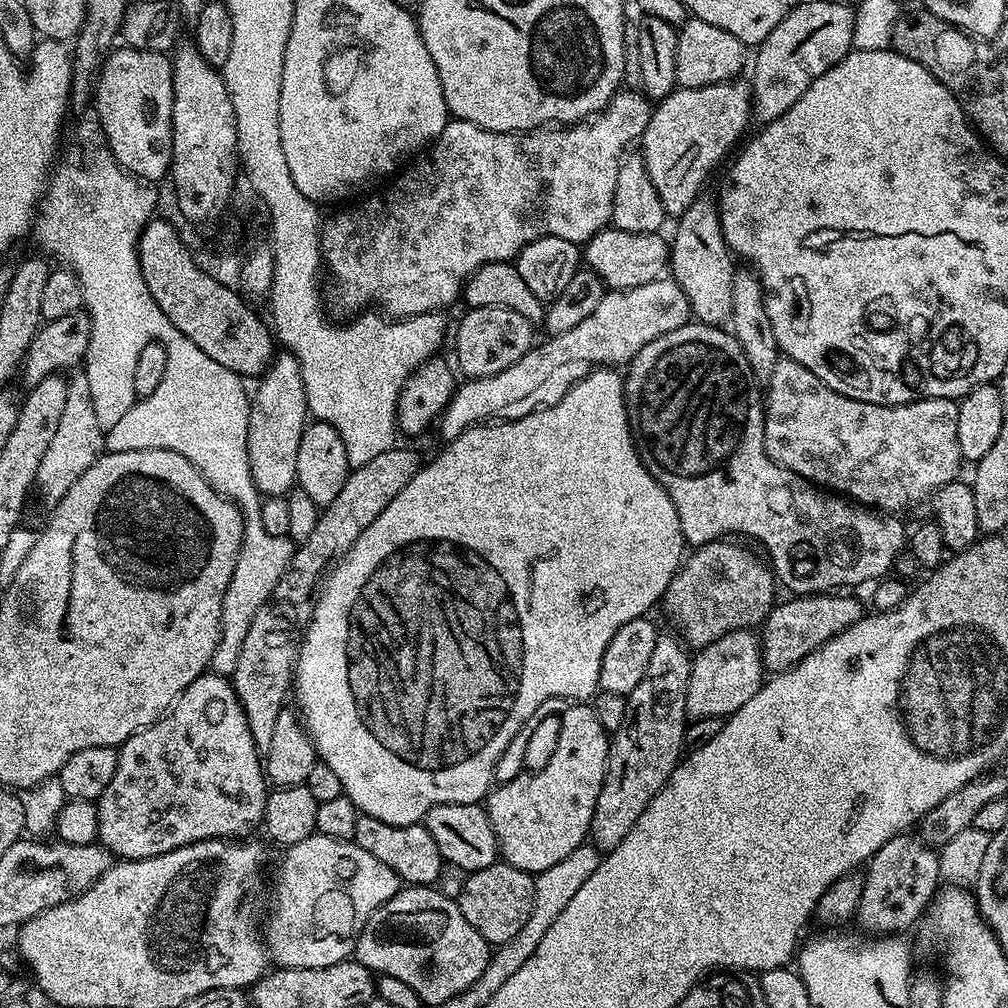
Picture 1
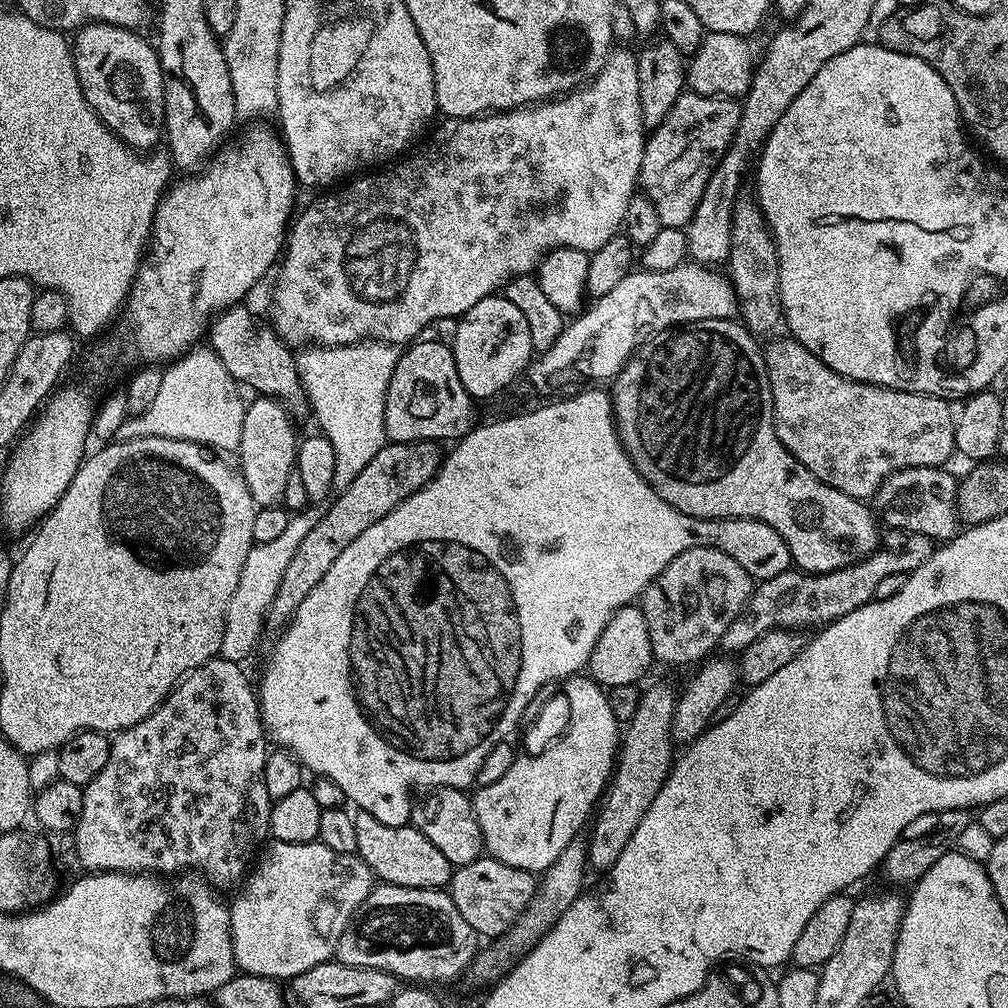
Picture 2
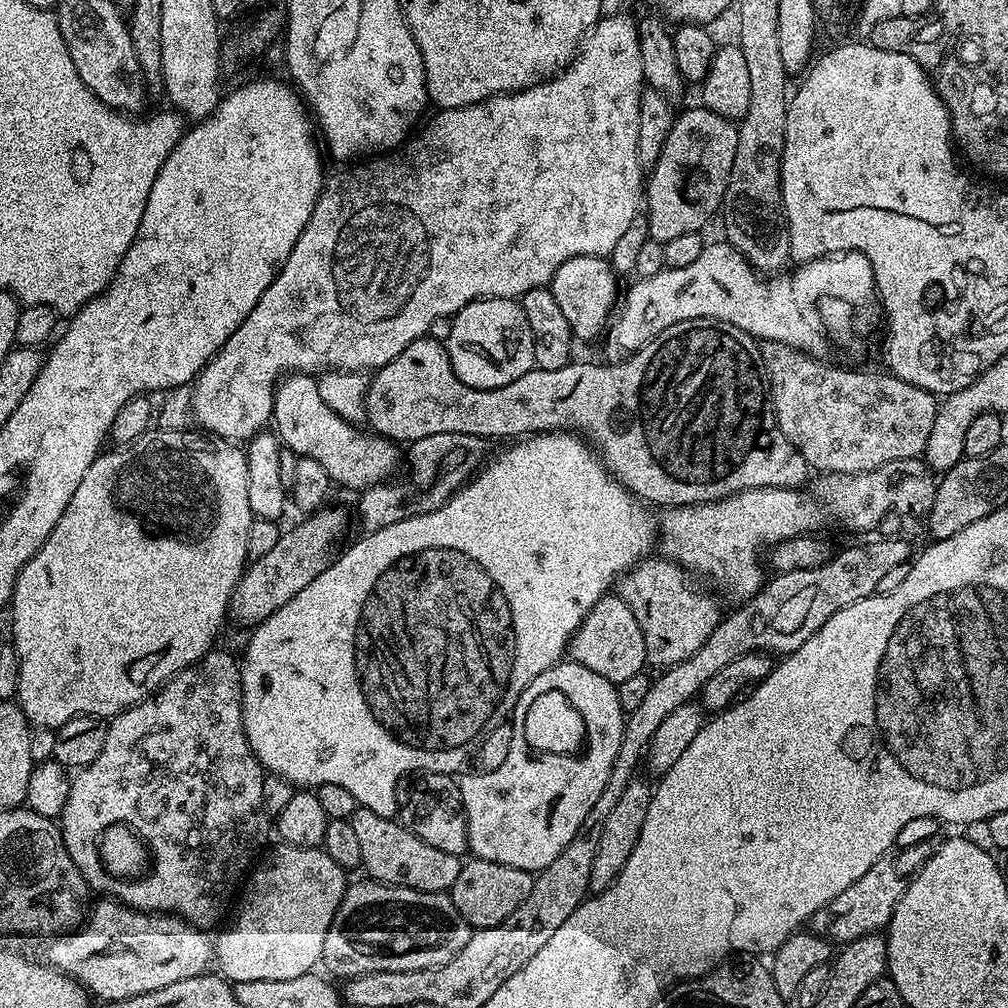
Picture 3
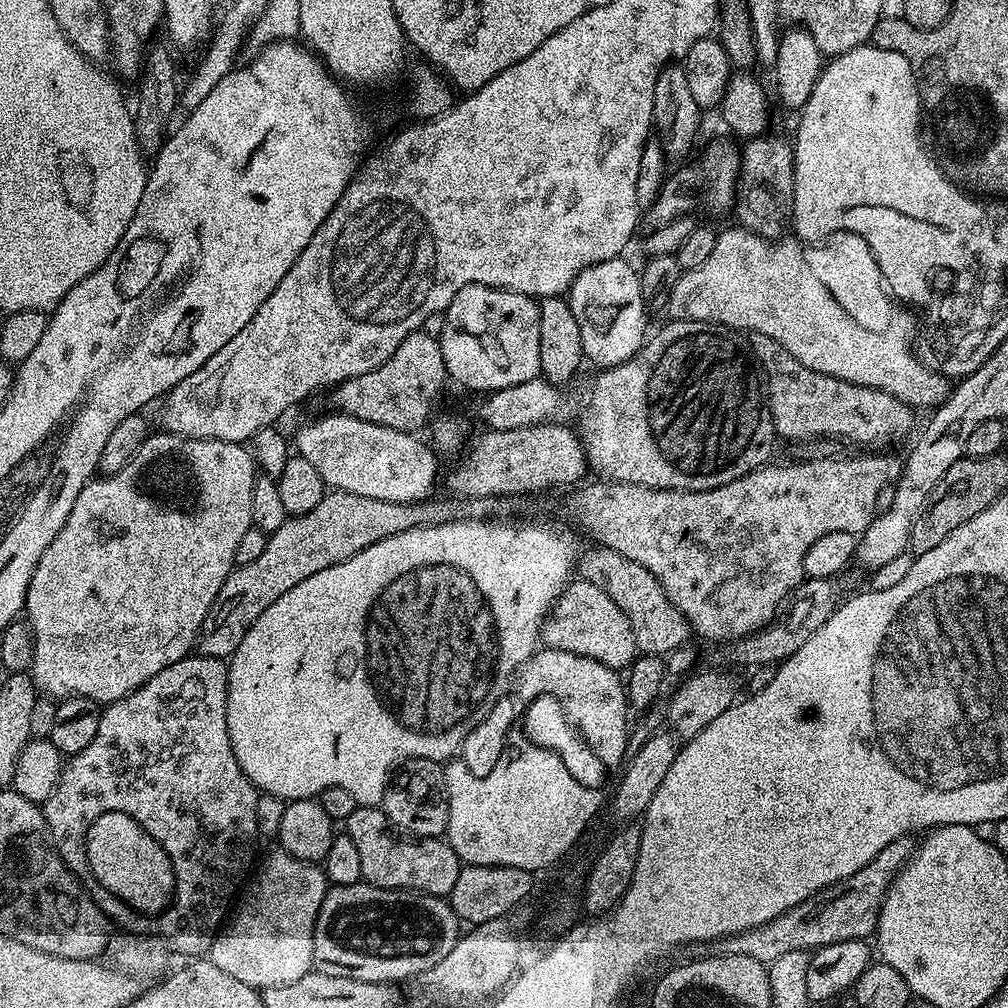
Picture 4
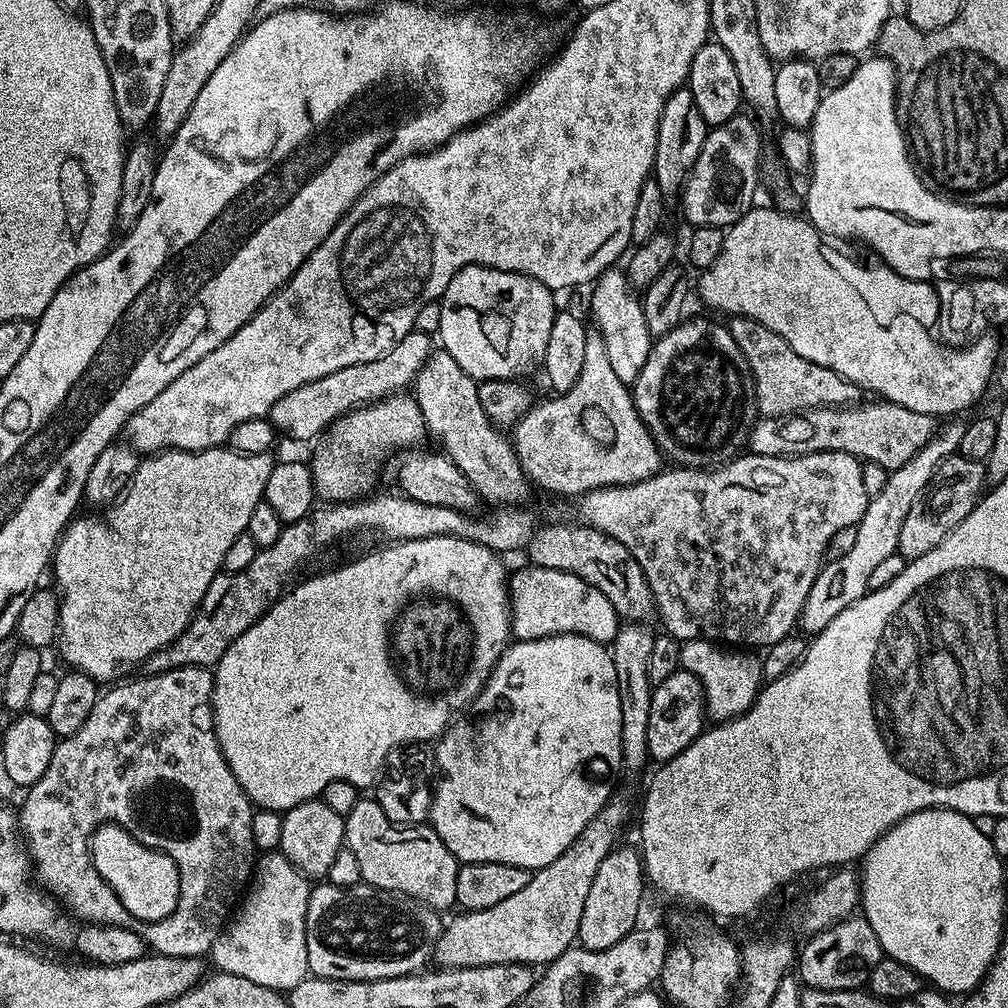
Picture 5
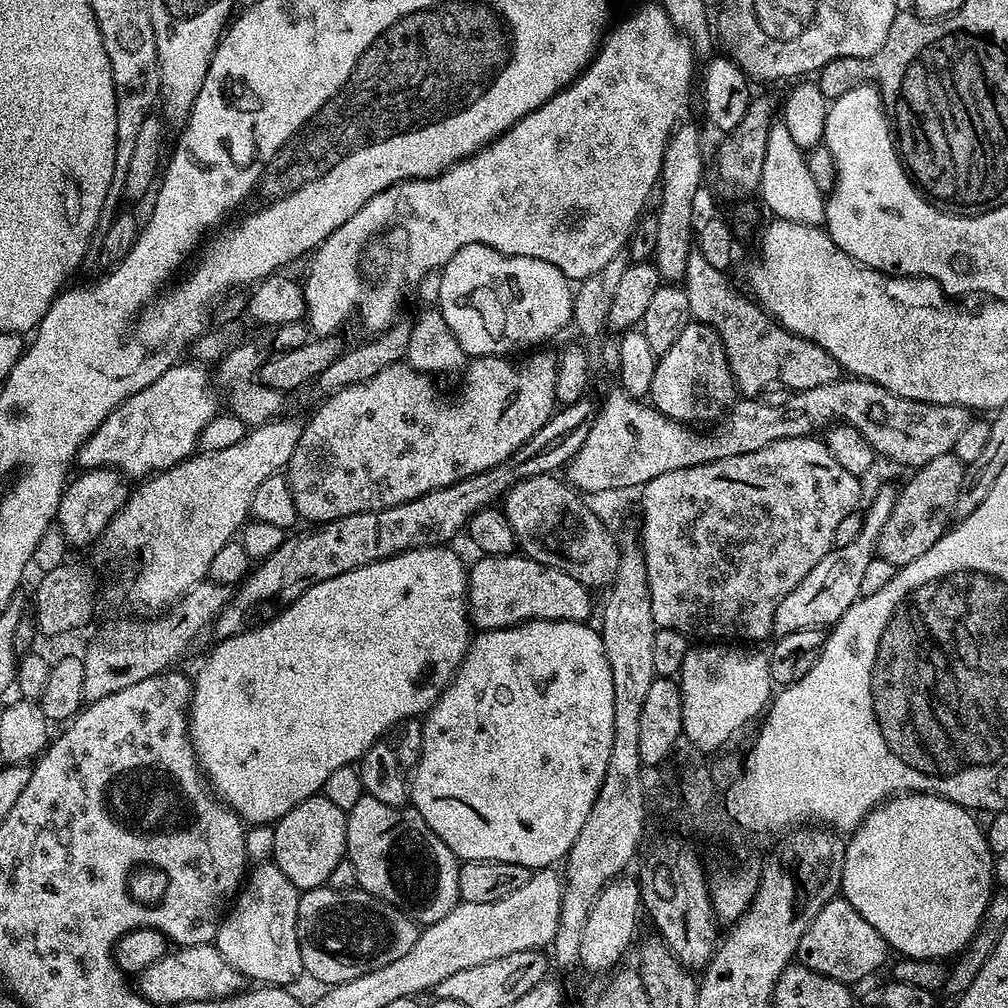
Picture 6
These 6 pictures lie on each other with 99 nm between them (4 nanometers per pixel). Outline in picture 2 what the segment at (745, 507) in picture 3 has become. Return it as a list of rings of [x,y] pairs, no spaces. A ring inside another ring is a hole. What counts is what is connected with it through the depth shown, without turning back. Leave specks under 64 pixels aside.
[[[944,466],[907,468],[886,478],[874,497],[874,508],[879,519],[888,528],[900,528],[907,534],[926,534],[934,542],[951,540],[961,527],[962,521],[956,513],[958,480],[957,477],[952,477],[948,470]]]

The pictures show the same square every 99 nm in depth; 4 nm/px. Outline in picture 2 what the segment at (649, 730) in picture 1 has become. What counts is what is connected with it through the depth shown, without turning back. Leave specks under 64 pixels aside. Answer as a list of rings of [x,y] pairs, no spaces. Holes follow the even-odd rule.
[[[652,684],[641,691],[638,710],[620,741],[610,783],[595,809],[590,824],[592,833],[586,836],[588,863],[593,869],[607,870],[618,862],[618,854],[626,850],[626,842],[630,842],[634,830],[638,830],[638,822],[642,822],[646,810],[650,810],[650,802],[654,802],[658,790],[662,790],[674,763],[672,719],[677,695],[677,689],[668,684]]]

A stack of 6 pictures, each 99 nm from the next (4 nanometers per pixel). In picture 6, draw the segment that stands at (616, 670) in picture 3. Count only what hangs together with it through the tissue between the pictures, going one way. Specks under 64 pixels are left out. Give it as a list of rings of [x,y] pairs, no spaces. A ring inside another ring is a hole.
[[[523,554],[481,555],[479,559],[476,565],[468,568],[468,614],[477,629],[512,628],[528,620],[579,620],[584,622],[589,619],[588,615],[592,612],[593,593],[570,574],[546,566],[542,562],[534,562]]]

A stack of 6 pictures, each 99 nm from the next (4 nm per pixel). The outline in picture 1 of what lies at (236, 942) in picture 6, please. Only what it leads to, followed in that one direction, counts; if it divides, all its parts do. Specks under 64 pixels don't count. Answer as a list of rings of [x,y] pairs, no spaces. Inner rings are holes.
[[[313,834],[302,838],[302,842],[287,845],[283,852],[276,872],[276,889],[272,892],[272,913],[264,932],[262,928],[262,943],[271,963],[281,968],[321,968],[349,959],[370,914],[400,891],[402,882],[398,874],[352,840]]]

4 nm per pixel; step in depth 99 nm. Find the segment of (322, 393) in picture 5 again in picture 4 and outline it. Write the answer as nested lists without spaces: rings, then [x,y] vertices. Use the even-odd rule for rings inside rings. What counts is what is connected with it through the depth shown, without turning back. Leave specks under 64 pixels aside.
[[[424,330],[410,333],[382,366],[370,370],[370,374],[358,374],[358,378],[337,384],[330,392],[336,407],[333,409],[362,422],[374,422],[403,432],[416,432],[424,423],[425,427],[433,419],[432,411],[444,392],[444,380],[449,379],[440,353],[440,341],[435,335],[426,333]]]

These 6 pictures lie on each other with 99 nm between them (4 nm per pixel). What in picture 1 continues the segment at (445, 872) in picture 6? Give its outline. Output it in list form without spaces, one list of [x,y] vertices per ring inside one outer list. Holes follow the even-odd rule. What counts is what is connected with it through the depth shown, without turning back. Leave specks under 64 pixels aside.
[[[361,814],[358,818],[358,826],[354,843],[362,846],[369,854],[374,854],[378,862],[386,862],[394,874],[408,886],[432,886],[437,883],[440,871],[446,868],[444,856],[438,850],[438,842],[428,833],[423,823],[411,824],[410,826],[394,826],[382,822],[373,816]]]

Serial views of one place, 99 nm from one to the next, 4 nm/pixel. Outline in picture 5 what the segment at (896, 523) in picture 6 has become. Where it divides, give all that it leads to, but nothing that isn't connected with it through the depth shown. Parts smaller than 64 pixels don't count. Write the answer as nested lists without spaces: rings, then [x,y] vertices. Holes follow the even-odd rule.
[[[959,454],[946,458],[942,466],[928,483],[928,489],[914,506],[910,506],[910,514],[906,514],[906,522],[902,522],[902,534],[898,534],[898,551],[905,561],[922,558],[922,554],[930,554],[946,537],[980,503],[986,492],[986,468],[981,461],[971,460]]]

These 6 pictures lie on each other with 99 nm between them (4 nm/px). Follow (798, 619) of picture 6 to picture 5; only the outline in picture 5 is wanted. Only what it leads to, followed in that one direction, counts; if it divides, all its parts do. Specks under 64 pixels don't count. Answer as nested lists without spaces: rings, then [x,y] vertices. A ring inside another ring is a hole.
[[[956,422],[941,423],[930,438],[930,442],[926,442],[926,446],[922,446],[922,450],[918,450],[918,454],[910,458],[910,462],[889,471],[886,486],[880,494],[869,499],[860,523],[855,527],[854,550],[842,554],[842,558],[825,563],[814,586],[810,586],[810,594],[802,606],[798,621],[801,633],[821,632],[826,626],[830,626],[830,622],[834,622],[834,618],[838,618],[838,614],[842,614],[842,610],[846,610],[846,606],[868,595],[871,572],[885,558],[890,558],[890,554],[898,551],[898,534],[902,534],[902,522],[906,522],[906,514],[910,514],[910,506],[914,506],[914,502],[918,502],[924,495],[938,466],[942,466],[946,458],[957,455],[960,451],[964,424],[952,423]]]

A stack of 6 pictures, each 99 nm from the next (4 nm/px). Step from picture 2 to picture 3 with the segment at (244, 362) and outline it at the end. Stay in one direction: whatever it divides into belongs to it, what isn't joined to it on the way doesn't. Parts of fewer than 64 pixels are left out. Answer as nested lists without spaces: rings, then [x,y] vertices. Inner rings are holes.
[[[303,372],[291,373],[277,383],[271,423],[281,445],[294,450],[298,458],[314,458],[314,462],[318,462],[318,466],[326,470],[333,485],[341,484],[344,488],[356,488],[355,490],[373,488],[389,479],[402,460],[401,449],[399,452],[396,449],[399,447],[393,441],[368,430],[359,432],[356,429],[359,427],[330,410],[330,406],[322,402],[319,383]]]

